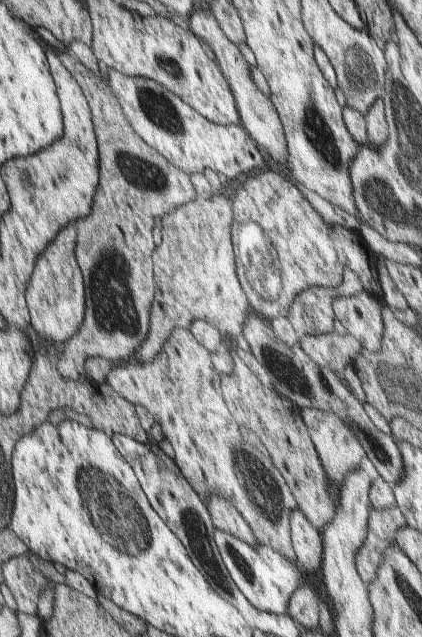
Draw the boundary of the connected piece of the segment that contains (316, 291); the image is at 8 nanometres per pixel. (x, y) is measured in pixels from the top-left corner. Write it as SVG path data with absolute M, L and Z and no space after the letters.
M348 268L339 287L311 287L303 291L295 301L288 319L301 337L332 333L336 319L333 301L337 297L350 297L364 291L363 286L356 273Z

